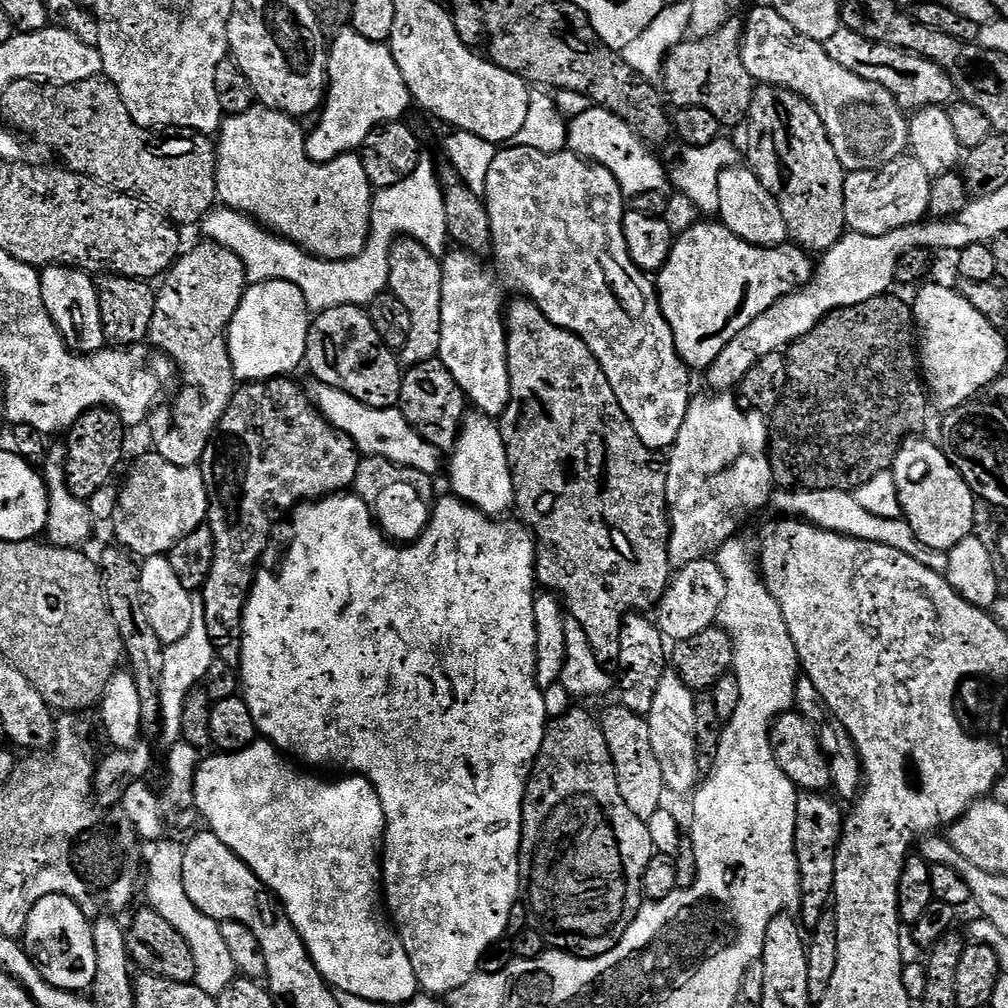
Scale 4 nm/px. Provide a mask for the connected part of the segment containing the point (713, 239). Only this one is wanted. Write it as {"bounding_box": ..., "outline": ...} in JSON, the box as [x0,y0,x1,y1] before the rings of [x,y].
{"bounding_box":[654,222,814,370],"outline":[[[704,222],[708,224],[696,224],[693,228],[688,228],[684,233],[677,235],[672,241],[672,249],[670,250],[670,258],[664,263],[664,267],[660,269],[655,277],[654,283],[660,293],[660,308],[664,311],[666,322],[670,322],[670,330],[674,334],[676,349],[684,363],[689,369],[707,370],[712,367],[713,362],[718,358],[718,354],[722,354],[722,350],[726,350],[726,346],[730,342],[734,342],[734,338],[738,338],[738,334],[742,334],[742,330],[746,330],[746,326],[750,326],[750,322],[754,322],[754,318],[758,318],[758,314],[766,314],[766,310],[770,310],[770,306],[778,303],[783,296],[788,296],[791,292],[811,284],[814,275],[814,260],[809,253],[803,248],[789,242],[780,244],[777,248],[763,248],[757,244],[746,242],[742,238],[738,238],[738,234],[734,234],[722,222]]]}

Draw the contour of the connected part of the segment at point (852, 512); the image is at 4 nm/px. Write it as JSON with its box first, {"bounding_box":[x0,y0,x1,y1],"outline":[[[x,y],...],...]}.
{"bounding_box":[786,491,949,574],"outline":[[[795,491],[787,496],[786,508],[789,515],[799,516],[817,528],[827,532],[842,533],[843,536],[856,537],[859,540],[874,541],[879,544],[892,546],[896,550],[910,554],[916,560],[923,562],[928,569],[946,574],[949,570],[949,556],[947,552],[938,552],[927,549],[924,544],[918,542],[917,536],[908,521],[901,519],[884,519],[872,512],[868,512],[864,506],[860,506],[853,493],[844,491]]]}

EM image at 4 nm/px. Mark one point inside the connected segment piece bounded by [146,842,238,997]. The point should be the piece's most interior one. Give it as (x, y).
(216, 972)

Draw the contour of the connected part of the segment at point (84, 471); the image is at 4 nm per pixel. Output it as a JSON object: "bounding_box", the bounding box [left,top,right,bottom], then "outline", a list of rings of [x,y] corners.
{"bounding_box":[66,408,126,498],"outline":[[[92,408],[84,413],[70,429],[71,448],[66,459],[67,482],[74,495],[89,498],[100,492],[112,480],[120,459],[124,456],[126,425],[111,408]]]}

